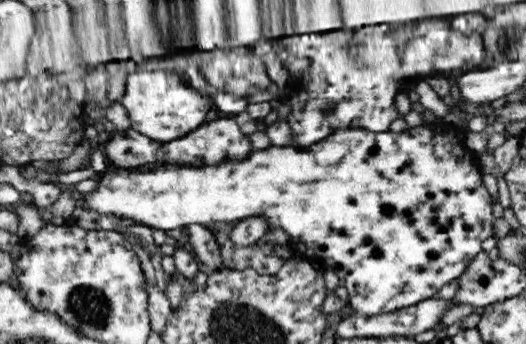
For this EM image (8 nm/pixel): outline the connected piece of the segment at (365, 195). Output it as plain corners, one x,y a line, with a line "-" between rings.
428,124
408,127
405,131
392,133
386,131
377,134
368,134
366,131
340,131
339,134
330,135
330,138
314,143
308,147
294,145
288,147
272,146
268,149
256,150
249,161
238,163
238,165
222,165
216,169
192,170
192,169
166,169
129,172
128,170
115,169
113,172
103,173
97,177
98,191
87,197
89,209
100,214
132,218
137,223
142,223
150,228
165,230
172,235
190,223
212,223
218,220
233,220
236,224
238,219
244,219
248,215
263,213
271,223
271,228
281,227
290,237
290,242
306,242
305,253
301,256
306,260
320,259
322,262
337,273
345,281
349,293
350,305
354,314
358,317
374,318
377,315
388,315
404,310
405,307
413,306
425,299
438,298
440,288
444,287
454,278
460,277
465,269
482,252
482,241
492,237
494,229
494,218
492,217
492,205
490,193
485,185
484,175
481,169
474,163
474,155
470,149
466,149
464,143
450,143
450,135
446,135
444,127

